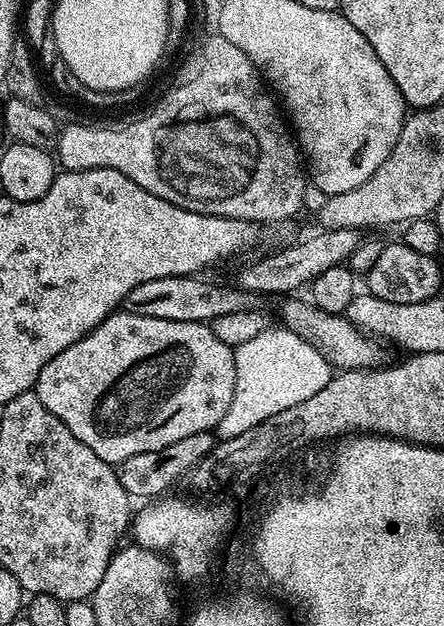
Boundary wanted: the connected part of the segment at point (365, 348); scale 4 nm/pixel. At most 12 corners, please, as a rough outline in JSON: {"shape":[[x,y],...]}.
{"shape":[[306,299],[281,303],[282,325],[338,371],[382,367],[378,341]]}

